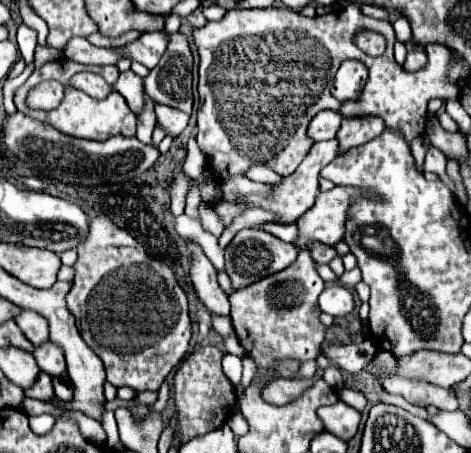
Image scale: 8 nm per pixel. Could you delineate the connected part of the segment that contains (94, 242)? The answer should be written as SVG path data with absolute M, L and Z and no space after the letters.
M104 214L90 222L88 238L78 244L78 260L74 264L76 278L72 290L66 296L68 308L76 318L76 326L84 342L98 354L104 362L108 382L118 386L128 386L134 392L158 392L168 372L178 366L188 352L192 324L188 318L188 300L184 290L178 286L174 272L170 268L154 268L148 262L148 254L140 252L140 244L130 232L118 228L112 219Z

